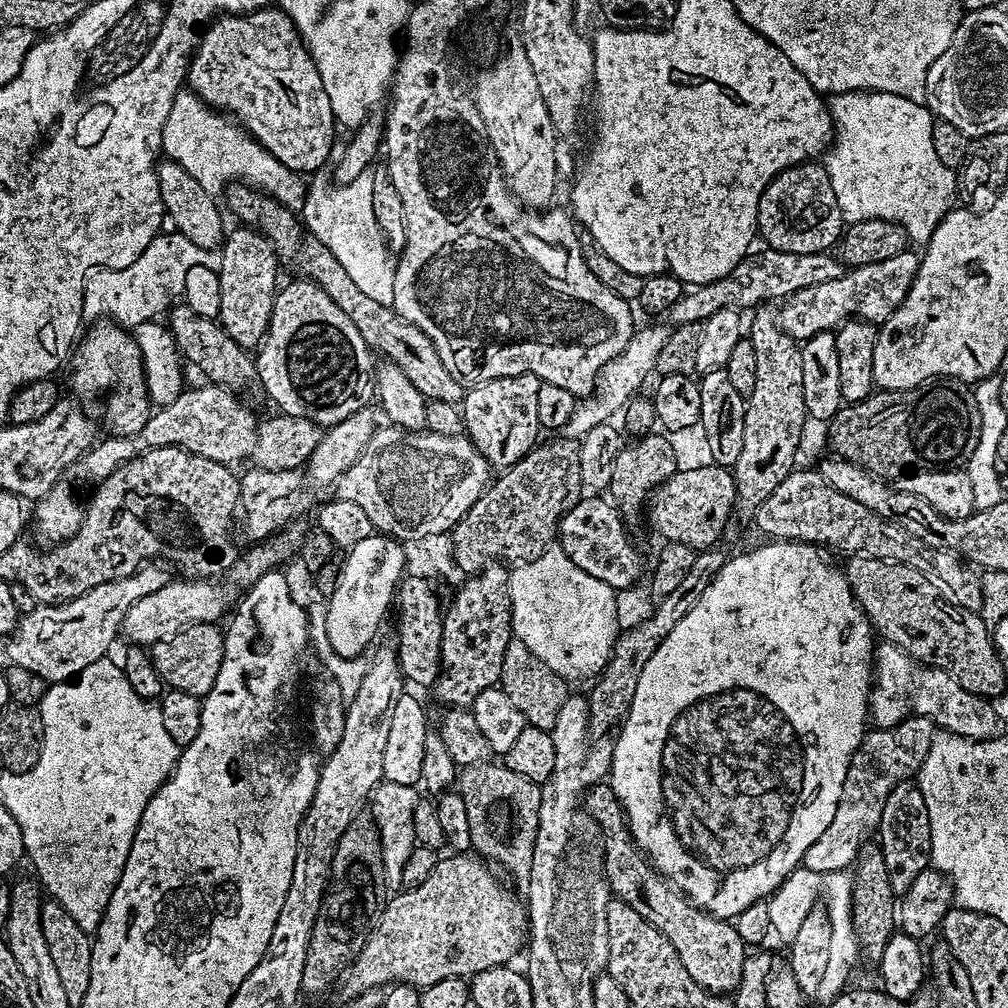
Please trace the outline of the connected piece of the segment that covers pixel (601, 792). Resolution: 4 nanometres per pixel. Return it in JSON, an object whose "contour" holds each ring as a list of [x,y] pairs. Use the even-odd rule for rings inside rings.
{"contour":[[[607,783],[595,784],[587,793],[586,812],[604,836],[604,877],[608,879],[611,895],[638,910],[646,922],[653,924],[669,940],[686,973],[700,988],[711,994],[726,994],[735,989],[738,979],[736,946],[741,943],[735,923],[715,918],[697,908],[669,886],[665,877],[652,867],[633,844],[624,810]]]}

